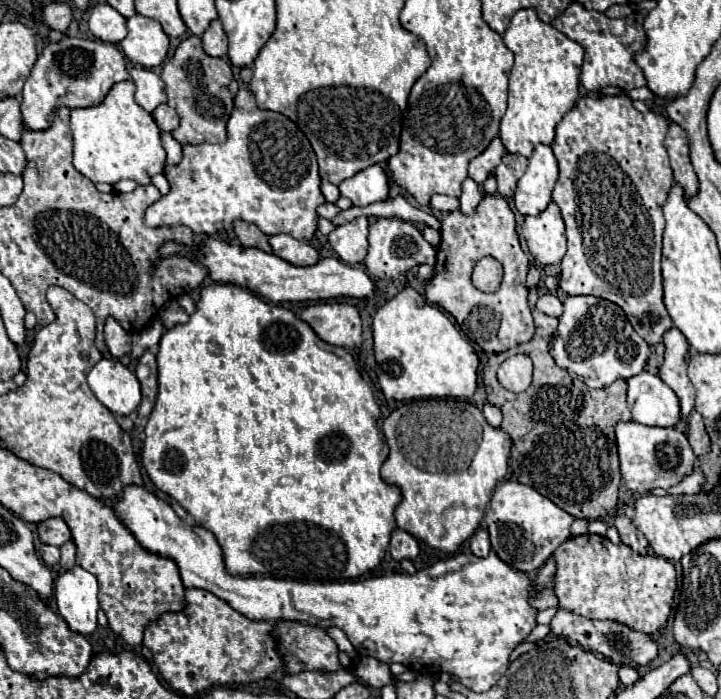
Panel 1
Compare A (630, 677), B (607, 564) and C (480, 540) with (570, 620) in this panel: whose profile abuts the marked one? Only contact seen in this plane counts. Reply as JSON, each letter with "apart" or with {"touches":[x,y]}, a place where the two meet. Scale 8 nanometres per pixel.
{"A":{"touches":[627,665]},"B":{"touches":[610,619]},"C":"apart"}

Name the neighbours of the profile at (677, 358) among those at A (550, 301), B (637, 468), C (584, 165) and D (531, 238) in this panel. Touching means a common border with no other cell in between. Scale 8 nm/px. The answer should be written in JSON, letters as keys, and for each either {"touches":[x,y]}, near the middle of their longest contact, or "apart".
{"A":"apart","B":{"touches":[679,430]},"C":{"touches":[664,332]},"D":"apart"}

